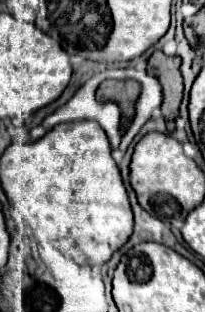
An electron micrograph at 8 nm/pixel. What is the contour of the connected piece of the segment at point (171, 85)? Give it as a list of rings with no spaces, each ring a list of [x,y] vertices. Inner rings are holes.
[[[155,51],[149,59],[147,71],[159,79],[163,87],[163,105],[161,113],[167,121],[173,121],[179,115],[179,105],[183,99],[183,77],[181,77],[181,59],[167,57],[163,51]]]

